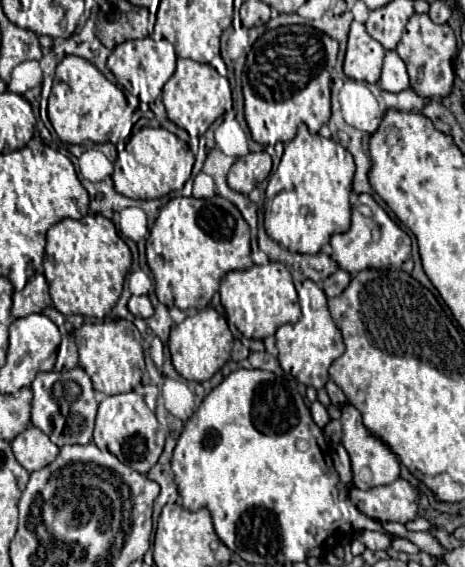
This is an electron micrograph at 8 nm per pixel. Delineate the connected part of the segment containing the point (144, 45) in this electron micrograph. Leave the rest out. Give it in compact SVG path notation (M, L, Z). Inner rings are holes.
M142 38L142 40L128 40L120 46L114 48L114 52L108 58L108 68L116 76L116 82L124 88L126 94L138 98L140 102L152 104L154 100L160 98L164 84L170 80L176 68L176 56L174 52L168 52L168 64L164 64L156 52L154 40L152 38Z

